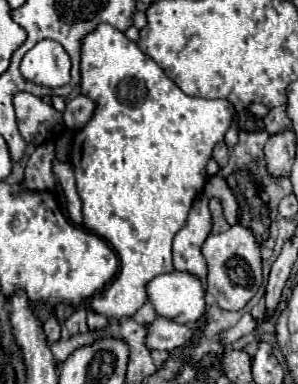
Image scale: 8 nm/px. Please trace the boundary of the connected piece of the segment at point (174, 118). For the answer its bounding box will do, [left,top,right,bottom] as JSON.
[70,24,234,318]

